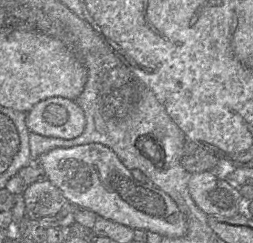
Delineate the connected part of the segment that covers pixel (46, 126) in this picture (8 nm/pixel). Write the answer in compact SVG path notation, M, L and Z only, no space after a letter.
M63 97L42 100L26 113L29 131L48 137L78 137L84 131L85 124L81 107L74 100Z

